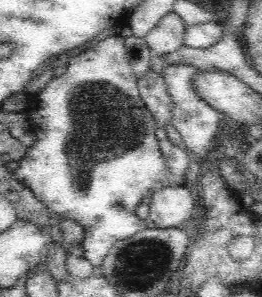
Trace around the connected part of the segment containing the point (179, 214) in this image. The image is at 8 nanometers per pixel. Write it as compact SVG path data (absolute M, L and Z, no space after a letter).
M167 184L151 196L149 208L151 212L145 220L147 228L173 228L185 220L195 218L193 214L197 210L197 202L185 186Z

